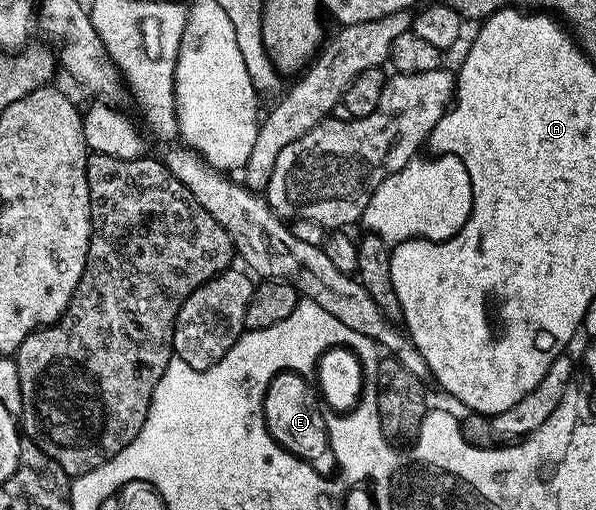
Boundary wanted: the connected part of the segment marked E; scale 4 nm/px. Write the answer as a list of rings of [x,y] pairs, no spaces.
[[[282,376],[278,378],[272,385],[272,390],[268,394],[268,428],[272,428],[272,434],[278,436],[278,442],[282,442],[286,448],[292,448],[296,450],[302,458],[318,458],[322,454],[328,454],[328,460],[318,460],[318,466],[320,470],[324,470],[324,476],[330,474],[328,470],[328,464],[330,464],[330,458],[336,456],[336,448],[328,442],[328,406],[318,402],[316,400],[316,390],[318,386],[312,384],[312,380],[302,380],[302,378],[294,378],[294,376]]]

